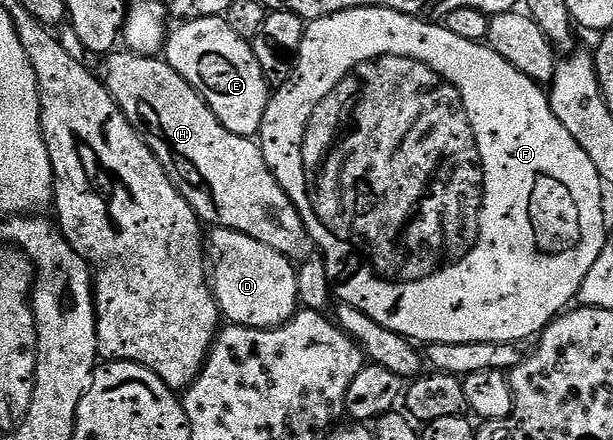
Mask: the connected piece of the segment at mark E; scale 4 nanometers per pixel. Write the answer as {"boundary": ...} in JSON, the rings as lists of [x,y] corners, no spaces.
{"boundary":[[[223,16],[219,17],[197,17],[185,20],[183,23],[169,32],[162,50],[163,60],[186,83],[190,83],[200,98],[204,100],[214,111],[214,115],[230,131],[239,137],[255,138],[262,127],[262,119],[266,115],[266,107],[270,96],[270,86],[268,80],[264,78],[262,67],[258,67],[258,59],[254,55],[251,44],[242,39],[242,35],[237,35],[234,27]]]}

